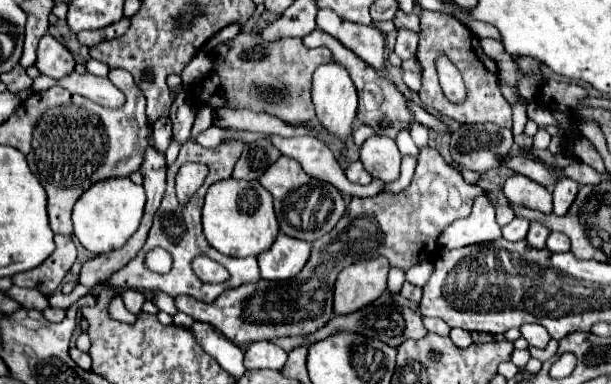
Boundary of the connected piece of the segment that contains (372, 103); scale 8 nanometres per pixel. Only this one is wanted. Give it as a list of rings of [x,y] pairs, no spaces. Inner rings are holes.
[[[319,28],[313,30],[311,34],[307,34],[307,36],[303,38],[303,44],[309,46],[309,48],[327,46],[327,48],[331,50],[333,58],[347,68],[347,72],[351,74],[351,80],[353,80],[353,84],[355,84],[355,88],[357,88],[357,94],[359,94],[357,120],[359,120],[361,124],[371,126],[377,136],[389,136],[389,138],[393,138],[393,140],[397,138],[397,134],[399,134],[401,130],[409,130],[409,124],[415,122],[415,118],[413,118],[411,110],[407,110],[407,102],[405,102],[403,94],[401,94],[389,80],[385,80],[375,68],[367,66],[367,62],[363,62],[357,54],[353,54],[351,50],[347,50],[341,42],[337,42],[337,40],[331,38],[329,34],[321,32]]]

